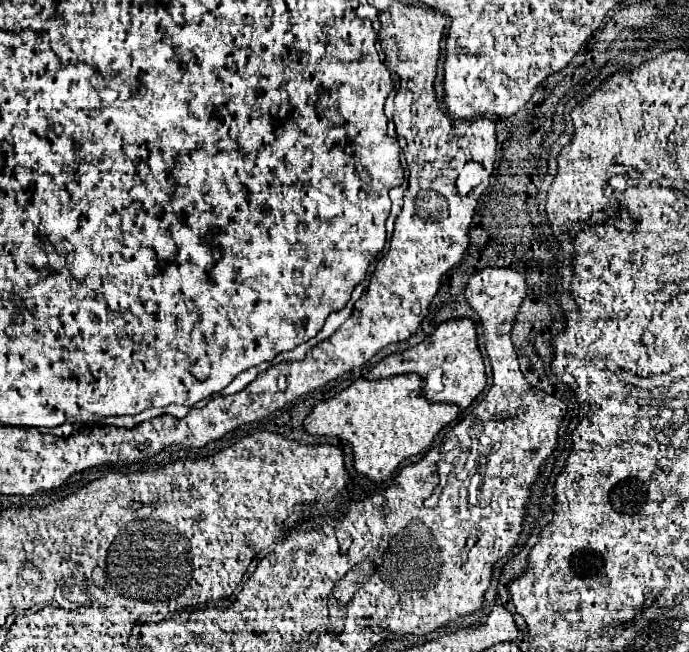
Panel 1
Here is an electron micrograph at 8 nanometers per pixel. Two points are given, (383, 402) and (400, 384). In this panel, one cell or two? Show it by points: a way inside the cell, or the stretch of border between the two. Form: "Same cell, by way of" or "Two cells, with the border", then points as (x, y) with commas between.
Same cell, by way of (393, 395)

